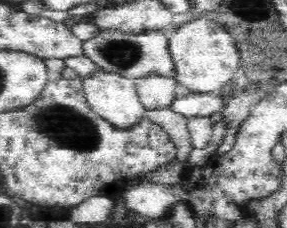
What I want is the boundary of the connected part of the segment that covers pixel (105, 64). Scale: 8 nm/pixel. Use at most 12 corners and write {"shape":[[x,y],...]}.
{"shape":[[100,29],[83,57],[126,78],[173,76],[168,39]]}

